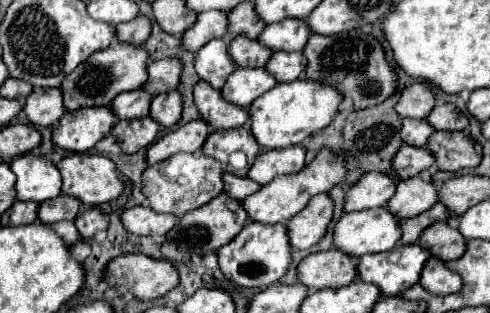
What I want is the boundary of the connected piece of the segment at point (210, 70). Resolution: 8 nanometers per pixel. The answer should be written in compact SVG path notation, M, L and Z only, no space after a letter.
M211 40L195 52L195 72L211 88L221 90L225 78L235 70L233 60L227 54L225 40Z

